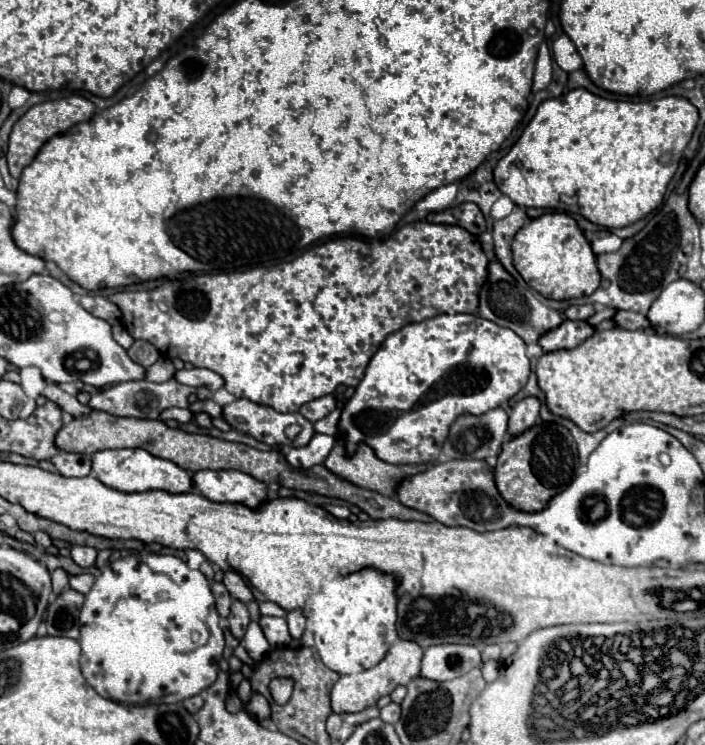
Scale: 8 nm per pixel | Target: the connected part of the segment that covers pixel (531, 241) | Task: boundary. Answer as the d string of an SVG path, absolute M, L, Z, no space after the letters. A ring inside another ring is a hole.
M549 212L531 220L515 234L511 252L517 272L531 288L535 288L545 298L571 300L589 296L599 288L601 276L595 264L591 244L583 236L577 222L565 212Z

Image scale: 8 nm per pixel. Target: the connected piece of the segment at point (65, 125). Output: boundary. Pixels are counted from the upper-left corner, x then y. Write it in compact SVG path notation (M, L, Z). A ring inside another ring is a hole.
M69 96L69 98L61 98L61 100L53 100L53 102L43 102L43 104L37 104L33 108L29 108L19 120L17 124L13 126L11 130L11 136L9 136L9 152L7 152L7 162L9 162L9 172L13 178L19 178L23 168L29 166L35 156L39 154L41 146L57 136L57 134L63 134L67 132L71 126L75 126L77 122L85 122L85 120L91 120L95 114L95 106L93 102L89 102L87 98L83 96Z

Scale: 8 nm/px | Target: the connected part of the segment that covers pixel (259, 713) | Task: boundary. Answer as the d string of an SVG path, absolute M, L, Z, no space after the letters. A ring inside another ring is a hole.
M253 694L251 696L251 702L249 702L249 708L247 708L257 720L265 720L271 716L271 708L269 708L269 702L261 696L261 694Z

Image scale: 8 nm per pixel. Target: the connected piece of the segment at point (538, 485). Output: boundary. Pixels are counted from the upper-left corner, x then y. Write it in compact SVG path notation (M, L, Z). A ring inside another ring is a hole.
M539 422L521 436L503 444L495 466L495 484L501 496L521 512L541 512L545 504L563 492L575 478L575 442L571 432L561 424Z

